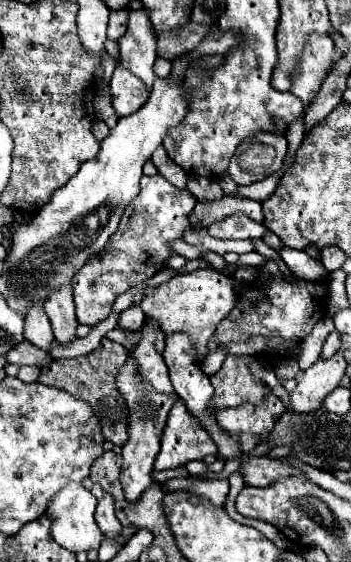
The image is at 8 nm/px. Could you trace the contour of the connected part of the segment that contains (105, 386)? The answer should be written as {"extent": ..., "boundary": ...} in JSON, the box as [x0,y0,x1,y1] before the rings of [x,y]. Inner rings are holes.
{"extent":[37,337,129,445],"boundary":[[[103,337],[99,347],[95,351],[91,351],[89,355],[83,355],[83,357],[77,357],[77,359],[53,359],[47,367],[41,369],[37,381],[85,399],[93,407],[95,415],[101,417],[105,441],[111,441],[115,445],[123,445],[127,441],[129,411],[127,411],[123,395],[115,387],[115,377],[119,373],[119,367],[125,361],[127,361],[127,351],[123,349],[123,345]]]}

